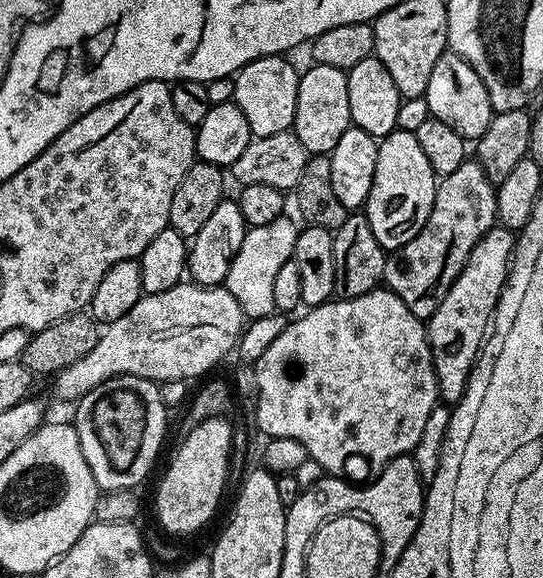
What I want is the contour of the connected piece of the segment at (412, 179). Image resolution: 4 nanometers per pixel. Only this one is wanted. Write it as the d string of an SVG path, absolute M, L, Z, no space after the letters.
M397 128L381 139L377 168L373 168L373 188L369 188L365 213L369 228L373 228L373 236L377 236L377 244L381 244L384 252L400 250L413 240L413 236L417 236L417 232L421 232L435 203L436 185L437 176L433 168L429 168L429 159L415 132Z

